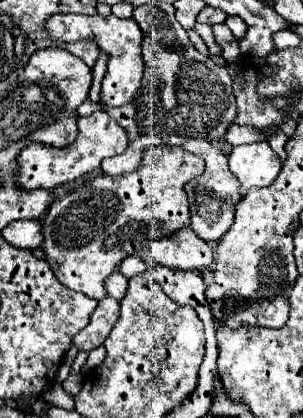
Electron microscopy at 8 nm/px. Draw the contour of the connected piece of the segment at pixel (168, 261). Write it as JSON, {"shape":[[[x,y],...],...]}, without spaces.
{"shape":[[[181,228],[171,238],[153,240],[147,254],[161,266],[173,270],[191,270],[199,272],[213,264],[211,246],[201,240],[191,228]]]}

